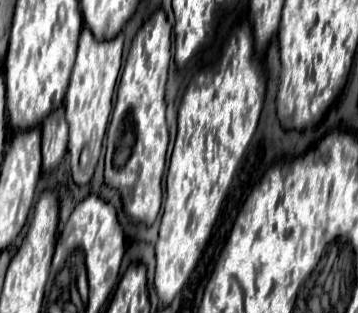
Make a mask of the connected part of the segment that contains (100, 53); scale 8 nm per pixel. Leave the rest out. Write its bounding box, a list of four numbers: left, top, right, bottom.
[65,27,123,185]

